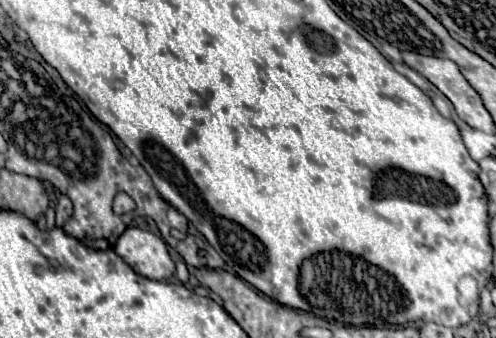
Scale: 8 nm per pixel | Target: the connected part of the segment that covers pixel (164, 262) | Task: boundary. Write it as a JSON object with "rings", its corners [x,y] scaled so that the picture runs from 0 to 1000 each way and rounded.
{"rings":[[[262,669],[238,704],[230,746],[266,787],[282,817],[306,828],[339,828],[351,811],[351,775],[335,722],[306,686]]]}

